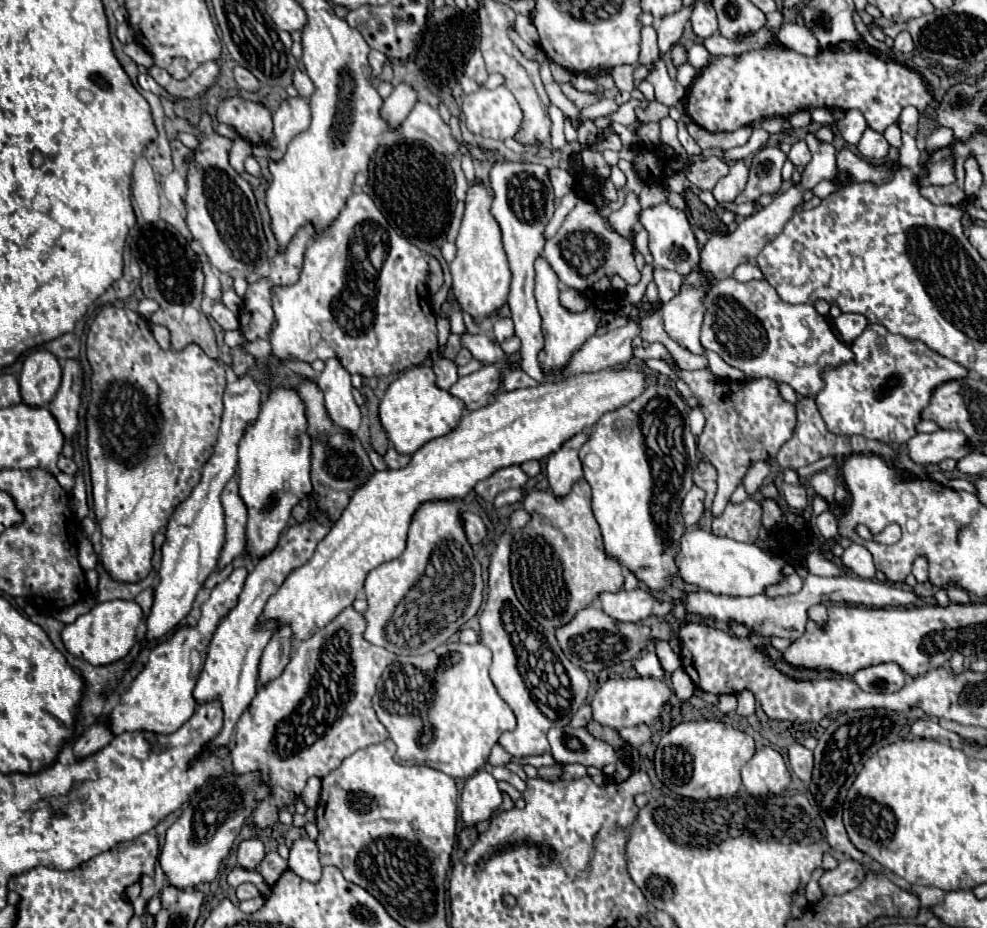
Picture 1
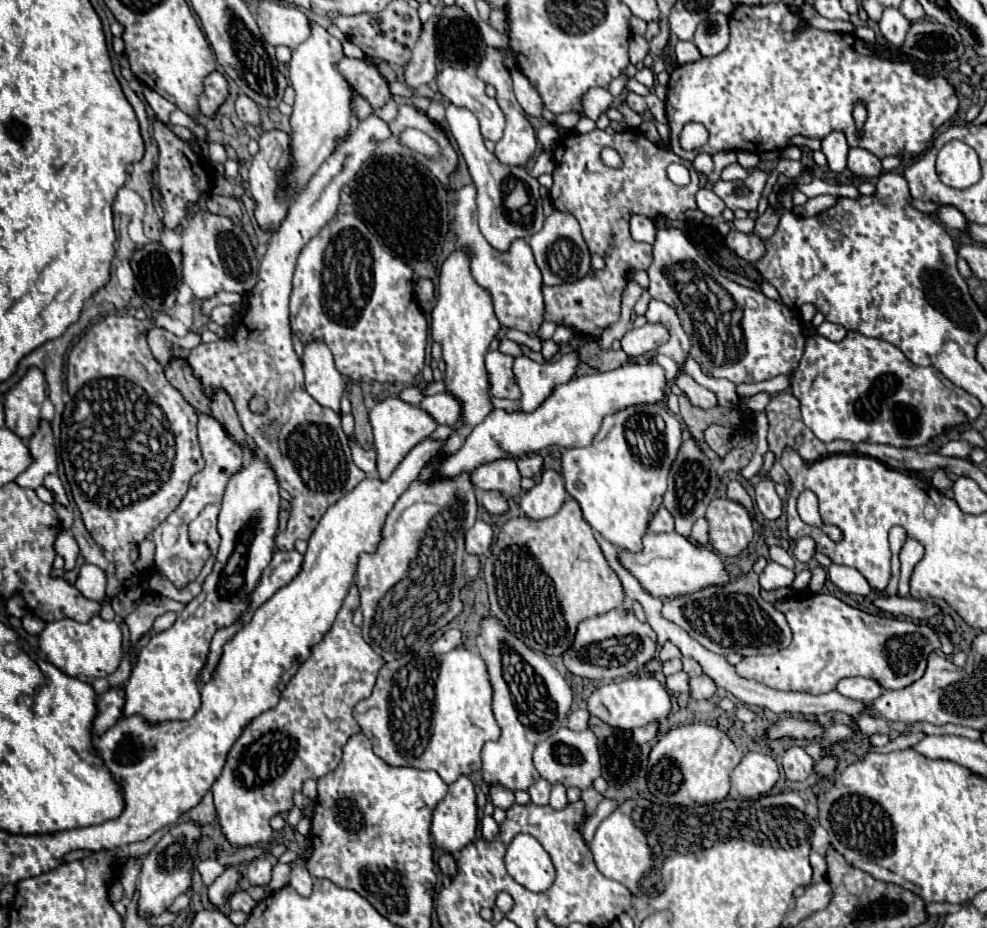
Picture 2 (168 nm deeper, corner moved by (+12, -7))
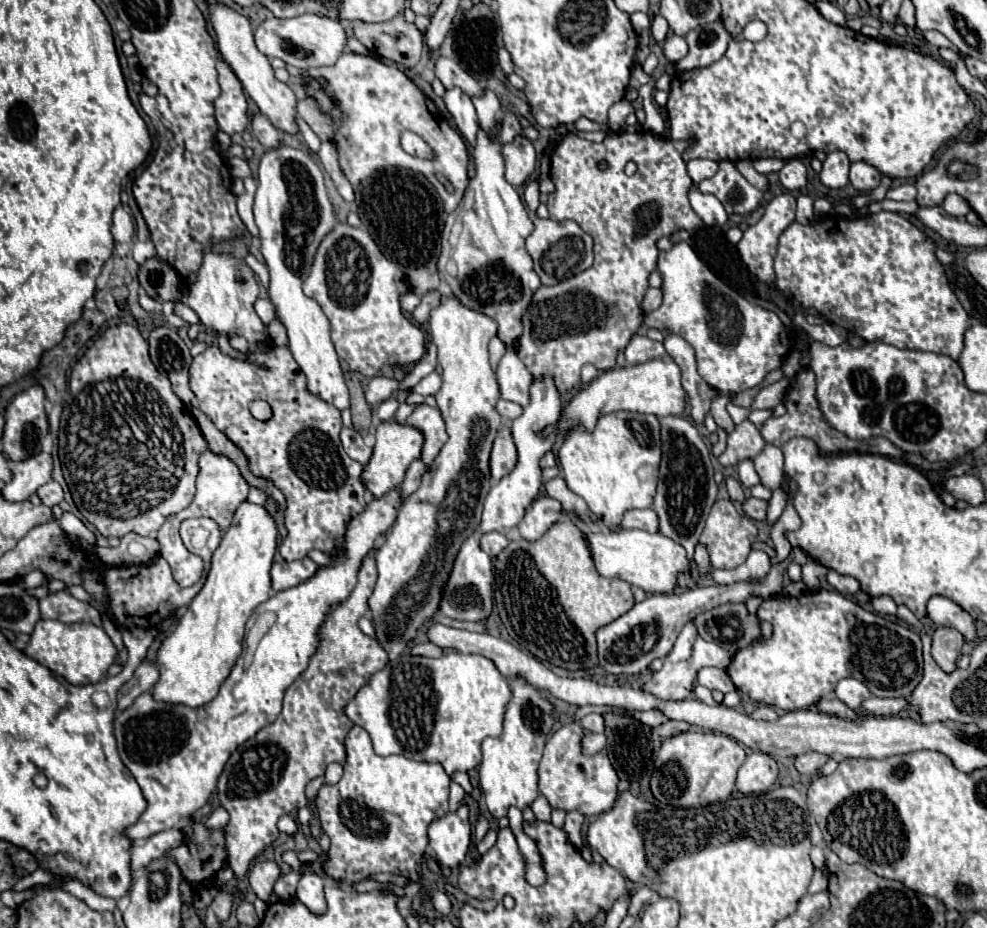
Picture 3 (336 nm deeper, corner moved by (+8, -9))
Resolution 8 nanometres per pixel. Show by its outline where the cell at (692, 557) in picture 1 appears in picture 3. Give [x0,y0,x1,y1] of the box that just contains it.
[584,529,690,593]

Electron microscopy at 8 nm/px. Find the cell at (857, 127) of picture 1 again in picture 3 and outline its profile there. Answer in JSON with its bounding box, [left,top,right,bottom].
[820,151,850,189]

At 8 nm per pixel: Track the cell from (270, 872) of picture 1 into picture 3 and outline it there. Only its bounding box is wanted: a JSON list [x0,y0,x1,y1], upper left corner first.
[248,861,280,901]

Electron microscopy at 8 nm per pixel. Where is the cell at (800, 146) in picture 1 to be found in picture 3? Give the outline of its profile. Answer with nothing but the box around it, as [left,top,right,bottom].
[778,159,806,191]

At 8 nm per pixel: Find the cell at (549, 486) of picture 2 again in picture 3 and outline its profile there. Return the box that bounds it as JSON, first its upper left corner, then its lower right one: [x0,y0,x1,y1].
[518,497,562,541]

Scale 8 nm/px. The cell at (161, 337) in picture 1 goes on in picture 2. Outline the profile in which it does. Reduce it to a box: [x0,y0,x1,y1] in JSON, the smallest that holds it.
[148,327,202,365]

